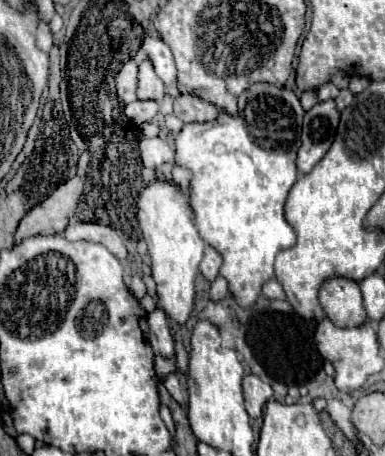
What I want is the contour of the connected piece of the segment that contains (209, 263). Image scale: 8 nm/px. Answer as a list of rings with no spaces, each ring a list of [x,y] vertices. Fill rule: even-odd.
[[[207,246],[207,250],[205,250],[205,258],[201,260],[201,264],[199,264],[199,272],[203,274],[203,278],[207,280],[207,282],[213,282],[215,278],[217,278],[217,274],[219,274],[219,268],[221,268],[221,256],[219,256],[219,252],[217,250],[213,250],[211,246]]]

